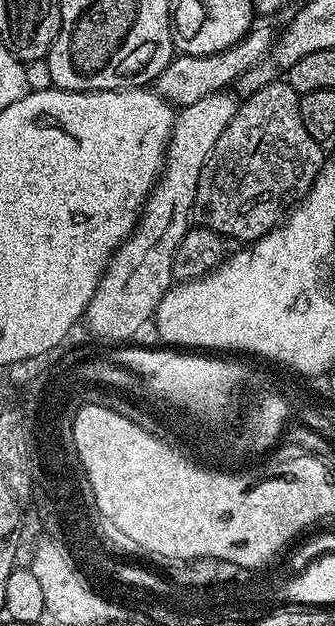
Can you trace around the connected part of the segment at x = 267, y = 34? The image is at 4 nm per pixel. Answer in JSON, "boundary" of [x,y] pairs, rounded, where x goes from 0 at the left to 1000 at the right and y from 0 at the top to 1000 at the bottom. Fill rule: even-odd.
{"boundary":[[[770,37],[749,45],[743,53],[731,53],[713,65],[693,69],[693,75],[669,81],[645,81],[633,88],[549,85],[522,89],[519,96],[507,97],[501,107],[490,107],[490,113],[472,121],[466,145],[513,168],[540,171],[609,158],[609,152],[684,144],[737,113],[803,93],[821,64],[821,48],[812,50],[800,42]]]}

